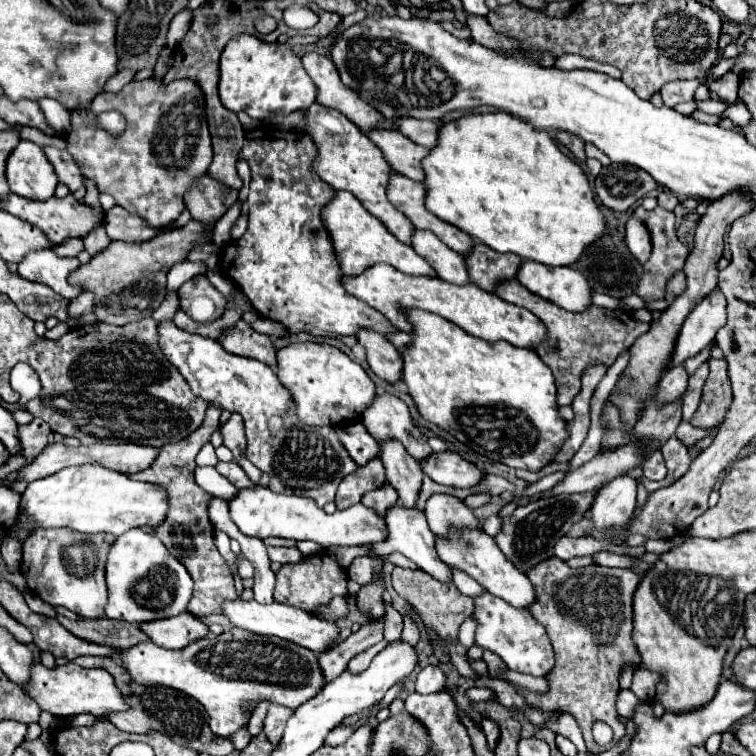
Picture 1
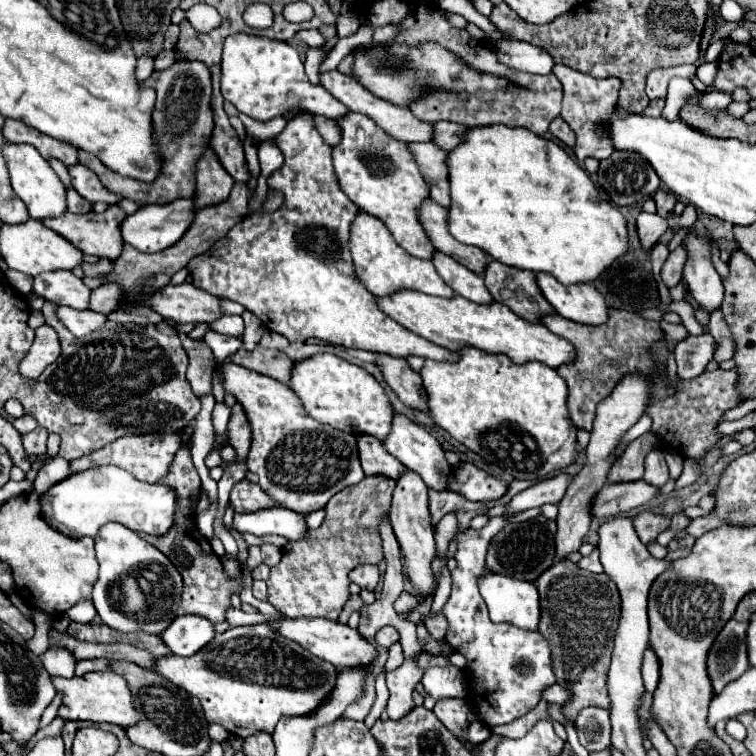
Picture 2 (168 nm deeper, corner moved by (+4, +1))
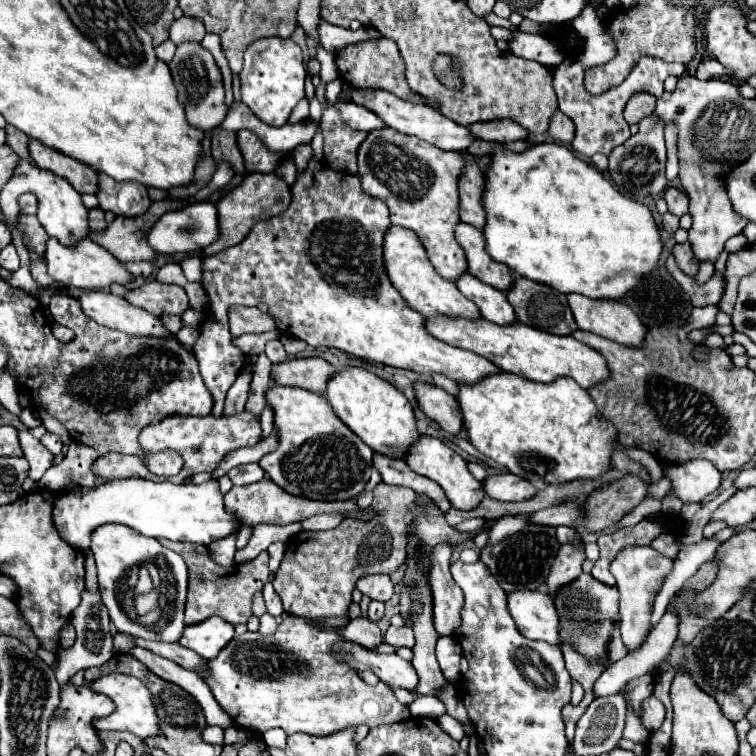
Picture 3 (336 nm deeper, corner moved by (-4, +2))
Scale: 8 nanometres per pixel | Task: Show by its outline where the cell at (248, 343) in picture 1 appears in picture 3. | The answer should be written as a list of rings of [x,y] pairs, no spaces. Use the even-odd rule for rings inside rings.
[[[297,358],[273,366],[273,378],[281,386],[297,386],[323,394],[335,368],[323,358]]]

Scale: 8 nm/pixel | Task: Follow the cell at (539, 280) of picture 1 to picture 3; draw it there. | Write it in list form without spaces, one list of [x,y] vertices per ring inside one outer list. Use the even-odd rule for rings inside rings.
[[[569,294],[567,298],[579,330],[609,338],[623,346],[643,348],[647,326],[627,304],[615,300],[589,300],[579,294]]]

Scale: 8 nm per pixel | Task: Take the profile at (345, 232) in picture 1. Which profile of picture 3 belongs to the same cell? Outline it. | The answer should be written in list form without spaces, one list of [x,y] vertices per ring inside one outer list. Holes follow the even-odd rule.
[[[391,226],[385,232],[383,252],[385,252],[383,254],[385,256],[385,268],[387,268],[387,274],[393,282],[393,286],[399,290],[399,294],[407,300],[407,304],[413,310],[417,310],[419,314],[423,314],[427,318],[435,318],[435,316],[469,318],[469,320],[481,318],[479,308],[457,290],[455,282],[449,282],[435,272],[433,264],[427,258],[427,252],[425,252],[421,240],[415,236],[415,232],[411,232],[409,228]]]

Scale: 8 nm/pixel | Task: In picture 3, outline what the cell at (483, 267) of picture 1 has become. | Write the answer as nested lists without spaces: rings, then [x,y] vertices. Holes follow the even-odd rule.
[[[517,278],[507,292],[507,300],[515,308],[521,324],[567,336],[577,330],[567,296],[527,278]]]

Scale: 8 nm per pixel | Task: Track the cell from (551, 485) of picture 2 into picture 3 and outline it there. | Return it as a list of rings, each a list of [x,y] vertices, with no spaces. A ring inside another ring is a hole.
[[[503,516],[503,518],[495,520],[495,524],[489,532],[487,546],[499,544],[499,540],[505,540],[507,536],[519,532],[523,526],[527,526],[527,516]]]

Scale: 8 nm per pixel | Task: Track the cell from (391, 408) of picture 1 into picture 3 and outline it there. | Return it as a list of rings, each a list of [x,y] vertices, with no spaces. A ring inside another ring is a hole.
[[[421,436],[413,446],[411,446],[411,452],[407,452],[405,456],[405,462],[417,472],[417,474],[423,474],[427,478],[431,478],[433,482],[437,482],[445,496],[449,498],[451,506],[457,508],[457,510],[475,510],[483,498],[485,498],[485,492],[483,492],[483,486],[479,480],[473,478],[473,474],[469,472],[467,468],[467,462],[457,454],[453,452],[447,444],[443,444],[441,440],[437,438],[429,438],[429,436]]]

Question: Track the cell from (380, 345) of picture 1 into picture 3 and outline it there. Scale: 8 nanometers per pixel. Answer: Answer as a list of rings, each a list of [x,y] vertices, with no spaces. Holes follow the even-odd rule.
[[[415,384],[415,394],[419,400],[419,408],[445,432],[459,436],[465,430],[461,408],[455,396],[449,396],[443,388],[429,384]]]

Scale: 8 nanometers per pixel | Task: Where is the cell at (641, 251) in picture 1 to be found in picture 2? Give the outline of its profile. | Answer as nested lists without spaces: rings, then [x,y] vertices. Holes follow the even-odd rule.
[[[639,213],[639,217],[637,217],[637,235],[639,235],[641,247],[645,251],[649,251],[665,231],[667,231],[667,221],[663,217],[651,215],[651,213]]]

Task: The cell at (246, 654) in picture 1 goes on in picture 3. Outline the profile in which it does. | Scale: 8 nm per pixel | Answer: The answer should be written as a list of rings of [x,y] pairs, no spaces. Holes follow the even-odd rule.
[[[283,614],[281,618],[283,618],[283,622],[279,624],[277,634],[265,638],[265,636],[261,636],[259,632],[247,632],[247,634],[245,634],[245,646],[243,646],[239,640],[231,640],[229,646],[223,648],[223,652],[221,652],[215,660],[207,662],[211,674],[209,674],[205,680],[207,680],[207,684],[209,684],[209,688],[211,688],[213,696],[215,696],[215,700],[219,702],[219,706],[233,718],[235,724],[243,726],[243,728],[249,730],[251,734],[263,734],[263,732],[269,730],[269,728],[283,728],[287,734],[303,732],[303,734],[311,734],[311,736],[329,736],[331,732],[341,732],[341,728],[355,728],[355,726],[361,726],[361,724],[367,724],[369,728],[373,728],[373,726],[395,724],[395,722],[403,722],[403,720],[409,720],[409,718],[411,718],[409,708],[395,698],[395,694],[391,692],[391,688],[389,688],[387,684],[379,682],[377,686],[367,686],[351,666],[347,666],[345,662],[337,660],[333,646],[335,646],[335,642],[345,640],[345,638],[341,636],[341,630],[349,624],[349,620],[345,620],[345,618],[313,618],[313,620],[309,620],[309,618],[299,618],[299,616],[291,616],[291,614]]]

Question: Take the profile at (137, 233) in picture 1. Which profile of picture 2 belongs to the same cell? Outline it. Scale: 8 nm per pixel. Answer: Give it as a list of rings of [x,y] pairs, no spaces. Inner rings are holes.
[[[177,199],[167,205],[143,205],[139,211],[135,211],[133,215],[127,215],[123,219],[121,235],[123,235],[125,243],[133,245],[135,249],[139,249],[143,253],[163,251],[183,237],[183,233],[191,225],[193,217],[195,217],[193,199]]]

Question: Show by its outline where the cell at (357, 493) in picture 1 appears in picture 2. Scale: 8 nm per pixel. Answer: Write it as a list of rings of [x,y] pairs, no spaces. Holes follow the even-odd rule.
[[[363,477],[361,483],[351,485],[343,491],[339,491],[331,501],[325,505],[325,521],[319,529],[311,533],[311,537],[301,541],[289,541],[289,545],[283,547],[283,559],[271,567],[271,575],[267,579],[267,601],[285,613],[287,617],[325,617],[331,621],[337,621],[345,601],[349,599],[349,571],[363,563],[379,565],[383,561],[383,549],[381,549],[381,537],[377,531],[379,517],[389,511],[391,505],[391,493],[395,489],[395,481],[389,477]]]

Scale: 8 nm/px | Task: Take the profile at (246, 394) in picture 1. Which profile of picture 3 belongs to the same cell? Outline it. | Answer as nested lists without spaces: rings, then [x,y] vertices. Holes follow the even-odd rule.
[[[271,386],[267,390],[267,402],[275,410],[279,448],[263,456],[259,466],[277,486],[311,500],[351,500],[363,492],[371,476],[373,452],[335,416],[323,394]]]

